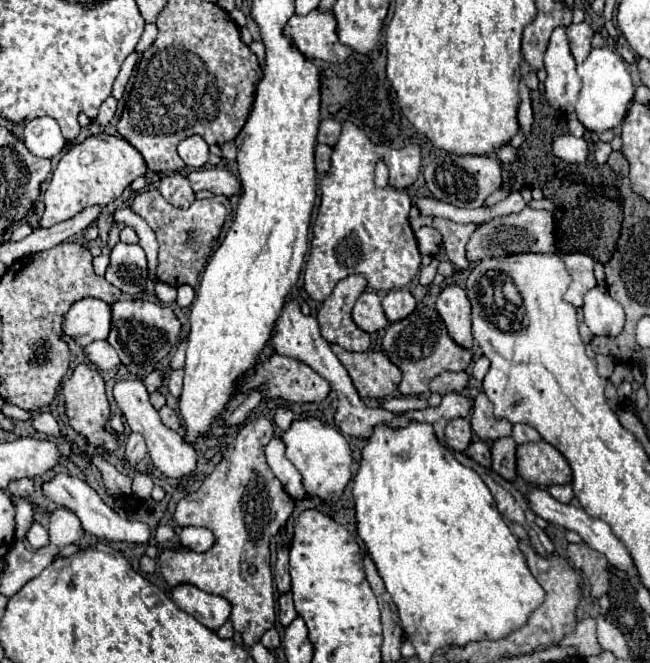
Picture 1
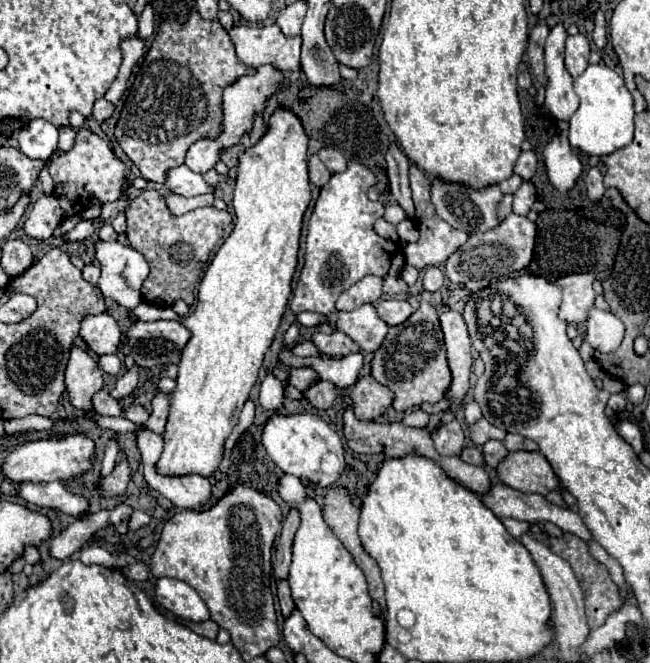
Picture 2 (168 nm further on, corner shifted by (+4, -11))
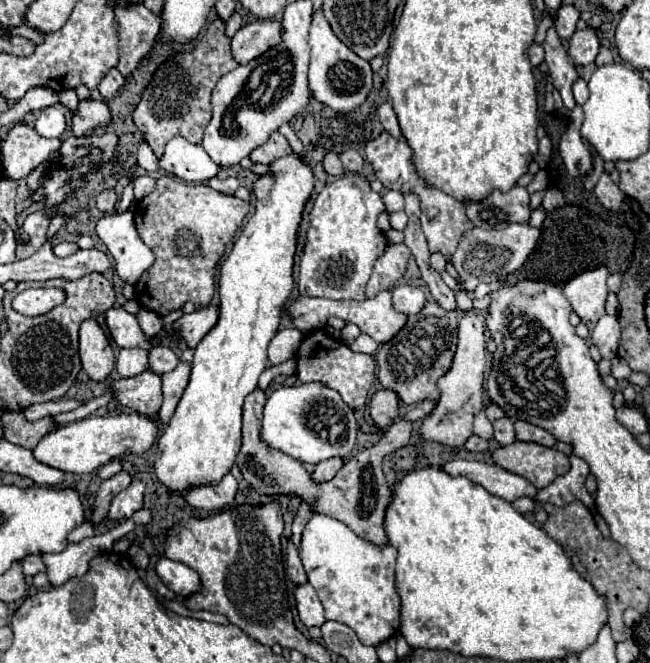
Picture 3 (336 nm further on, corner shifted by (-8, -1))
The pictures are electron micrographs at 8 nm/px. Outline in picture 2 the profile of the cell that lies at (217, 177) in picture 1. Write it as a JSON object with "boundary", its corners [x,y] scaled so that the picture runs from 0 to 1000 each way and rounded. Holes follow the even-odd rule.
{"boundary":[[[277,247],[271,253],[262,253],[255,259],[255,275],[252,278],[268,293],[277,293],[277,296],[305,296],[305,293],[326,290],[326,284],[314,275],[311,262],[295,259],[286,247]]]}

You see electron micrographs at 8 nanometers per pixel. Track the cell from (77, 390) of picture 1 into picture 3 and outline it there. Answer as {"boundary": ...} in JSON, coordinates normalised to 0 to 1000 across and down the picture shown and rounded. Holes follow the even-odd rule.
{"boundary":[[[132,483],[123,492],[123,543],[145,576],[163,573],[175,555],[172,522],[148,483]]]}

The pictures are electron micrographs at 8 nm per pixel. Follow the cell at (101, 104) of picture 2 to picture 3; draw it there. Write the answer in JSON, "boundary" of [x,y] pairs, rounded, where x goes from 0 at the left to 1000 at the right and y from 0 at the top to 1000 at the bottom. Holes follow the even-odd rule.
{"boundary":[[[172,103],[172,106],[157,118],[157,124],[151,127],[151,139],[157,142],[160,151],[172,151],[172,148],[178,148],[178,145],[188,139],[191,127],[194,127],[191,115],[188,115],[178,103]]]}

